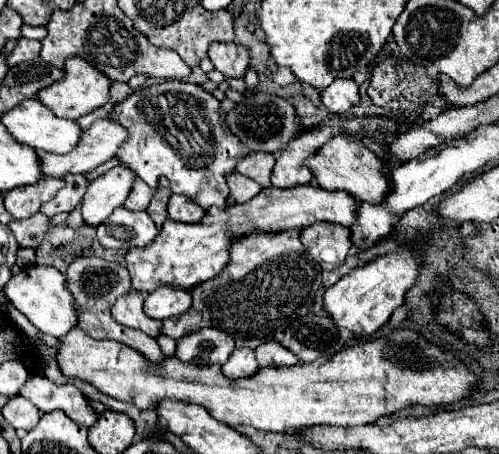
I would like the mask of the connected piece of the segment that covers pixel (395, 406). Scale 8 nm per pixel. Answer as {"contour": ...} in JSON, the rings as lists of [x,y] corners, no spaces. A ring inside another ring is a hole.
{"contour":[[[79,327],[61,337],[61,347],[57,349],[57,363],[67,377],[79,377],[95,385],[101,393],[107,393],[121,401],[135,403],[137,409],[155,409],[165,397],[185,403],[203,405],[211,415],[227,425],[251,425],[263,431],[295,431],[295,427],[313,427],[313,425],[337,425],[337,427],[355,427],[373,423],[383,415],[395,413],[409,405],[449,405],[469,397],[469,391],[477,383],[477,377],[463,365],[457,363],[443,349],[427,343],[415,331],[399,329],[387,337],[371,339],[359,343],[345,351],[339,351],[331,357],[320,357],[311,363],[301,363],[291,367],[262,368],[249,379],[227,379],[221,373],[221,365],[195,365],[183,363],[175,357],[165,357],[163,363],[149,363],[139,355],[139,351],[117,343],[117,341],[97,341],[85,335]]]}

